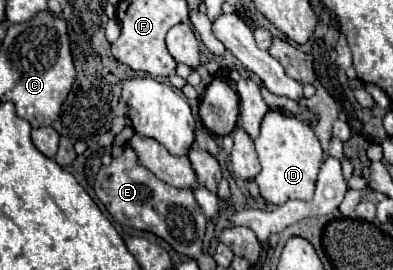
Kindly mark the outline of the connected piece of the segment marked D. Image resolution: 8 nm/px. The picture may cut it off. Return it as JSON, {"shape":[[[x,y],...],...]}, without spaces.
{"shape":[[[269,111],[261,121],[261,133],[255,139],[261,171],[255,175],[261,197],[271,205],[283,205],[289,199],[309,201],[315,191],[315,179],[323,163],[323,149],[313,129],[281,111]]]}

